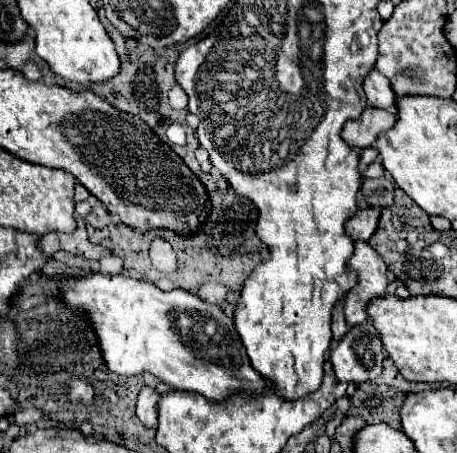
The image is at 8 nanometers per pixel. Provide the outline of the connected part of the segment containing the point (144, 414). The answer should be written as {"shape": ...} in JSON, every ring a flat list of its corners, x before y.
{"shape":[[142,388,138,396,138,406,136,406,136,416,144,424,144,428,156,428,156,404,158,404,160,394,154,388]]}

